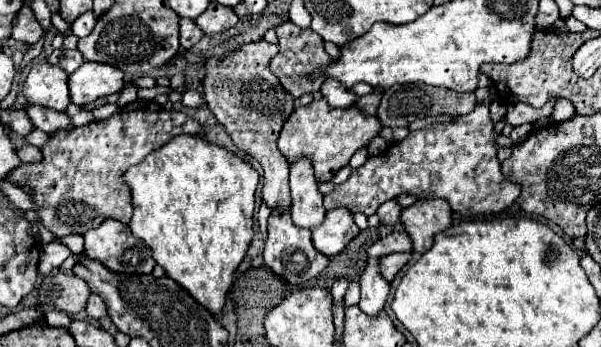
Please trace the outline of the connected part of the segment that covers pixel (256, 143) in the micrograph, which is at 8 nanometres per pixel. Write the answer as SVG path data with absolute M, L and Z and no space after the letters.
M267 41L245 43L225 57L209 57L203 65L203 97L215 117L223 123L239 149L253 155L263 167L263 201L269 209L285 213L289 209L289 163L277 149L277 135L295 109L295 99L279 85L269 71L269 59L279 45Z

